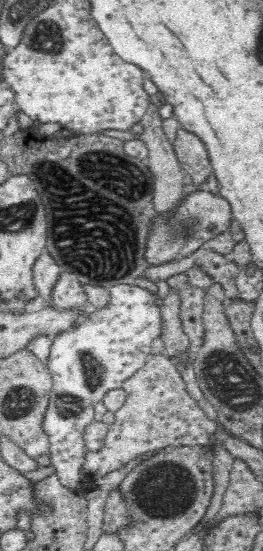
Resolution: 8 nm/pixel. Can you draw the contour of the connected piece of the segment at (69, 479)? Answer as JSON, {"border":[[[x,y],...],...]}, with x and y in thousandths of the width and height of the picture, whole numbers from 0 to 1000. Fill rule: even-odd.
{"border":[[[445,514],[422,521],[422,539],[426,548],[411,559],[376,564],[350,561],[338,575],[323,575],[274,595],[198,613],[179,661],[198,682],[198,704],[160,762],[160,779],[190,802],[183,820],[194,828],[183,846],[205,853],[232,882],[316,900],[323,893],[297,889],[316,889],[316,869],[335,868],[335,860],[316,855],[316,842],[338,819],[319,793],[331,773],[361,762],[361,735],[388,726],[411,708],[452,706],[479,686],[548,664],[574,644],[574,623],[589,613],[605,613],[620,592],[620,575],[597,552],[597,530],[574,530],[559,521]]]}

